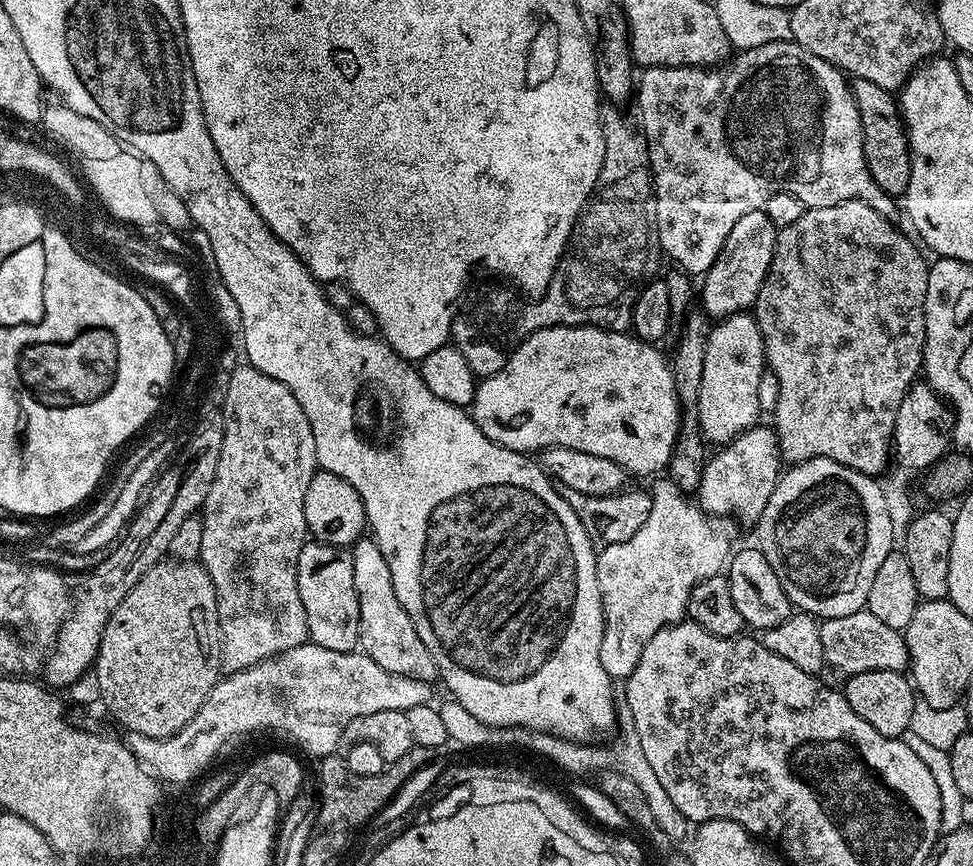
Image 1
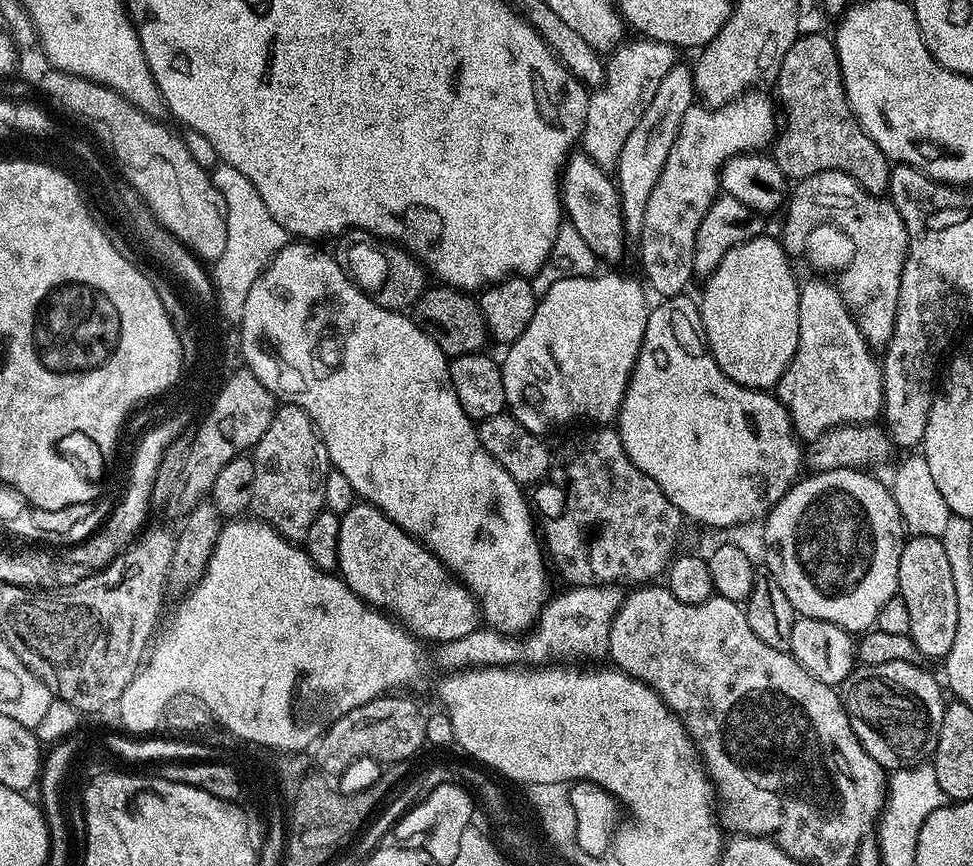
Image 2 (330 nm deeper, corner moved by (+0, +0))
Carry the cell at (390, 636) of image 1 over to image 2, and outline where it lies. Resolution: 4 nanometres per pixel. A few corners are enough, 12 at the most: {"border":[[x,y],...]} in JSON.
{"border":[[373,504],[340,516],[338,575],[421,641],[481,627],[467,588]]}

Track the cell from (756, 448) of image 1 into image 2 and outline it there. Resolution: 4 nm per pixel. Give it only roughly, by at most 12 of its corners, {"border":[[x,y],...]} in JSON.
{"border":[[831,279],[800,284],[774,395],[797,437],[867,425],[884,370]]}

